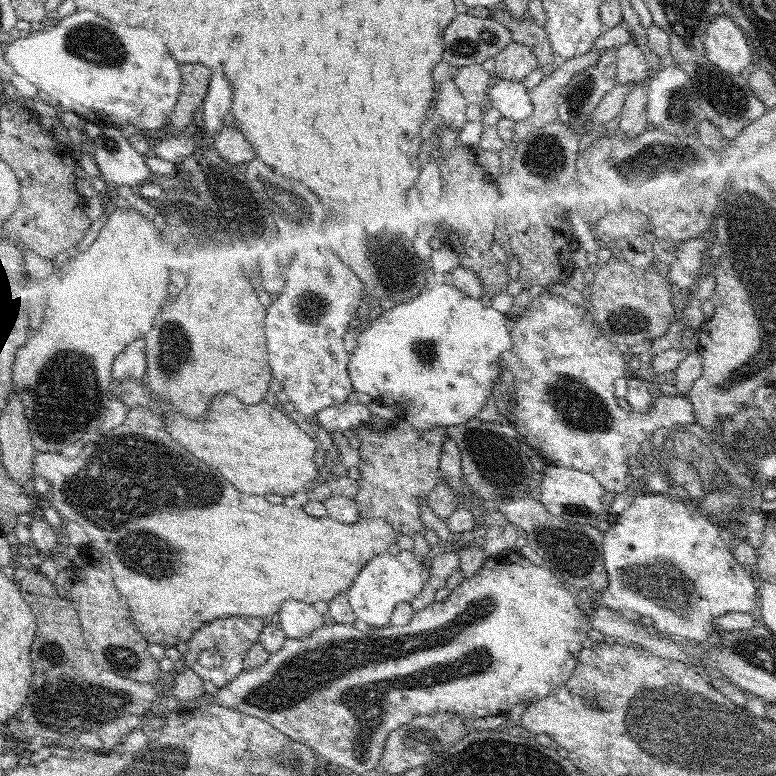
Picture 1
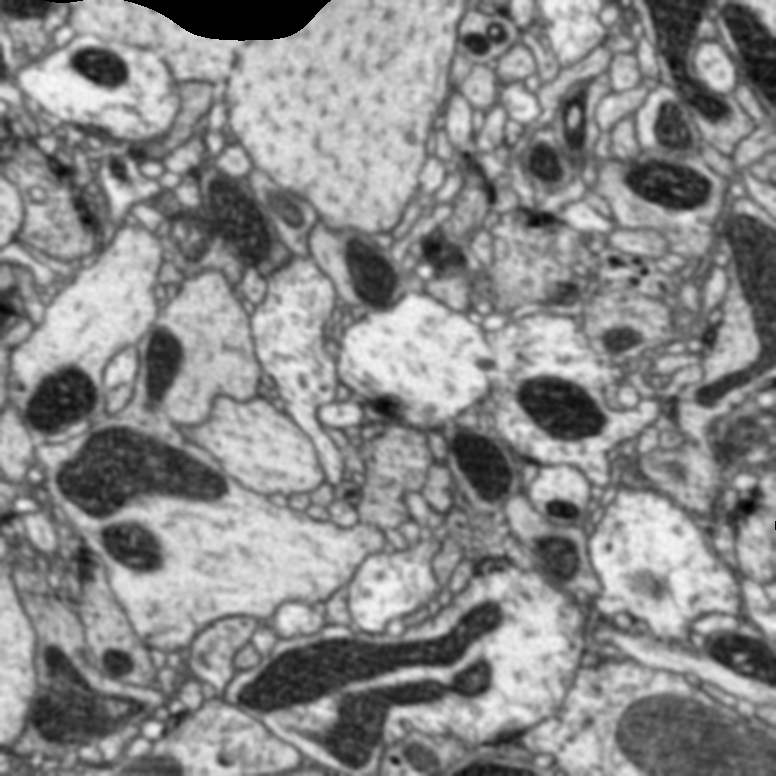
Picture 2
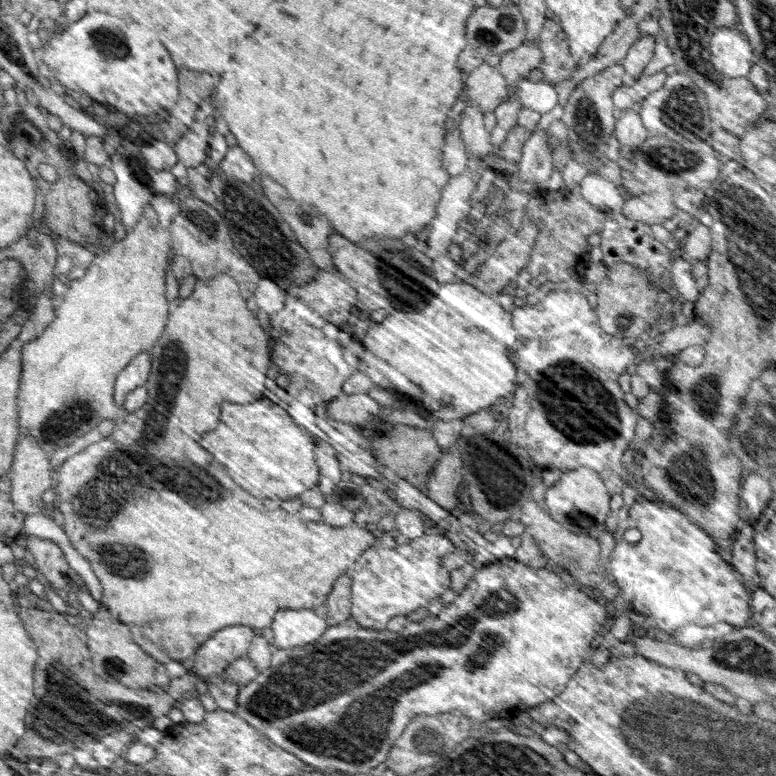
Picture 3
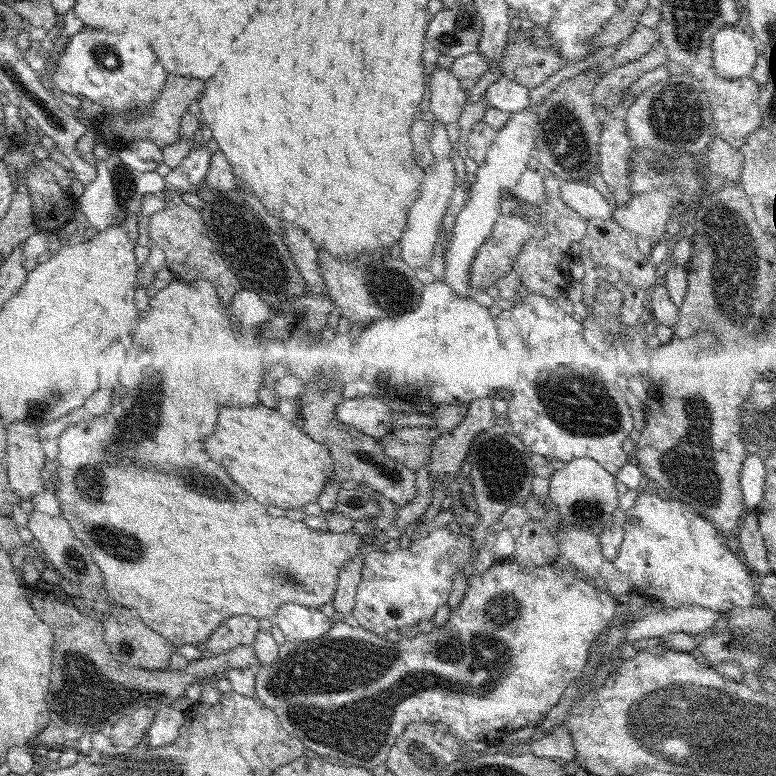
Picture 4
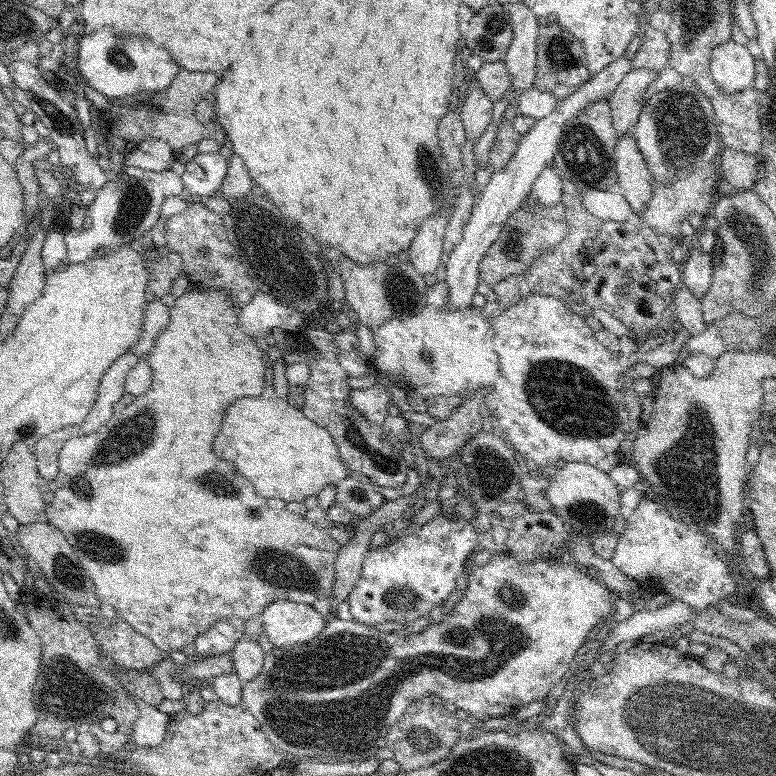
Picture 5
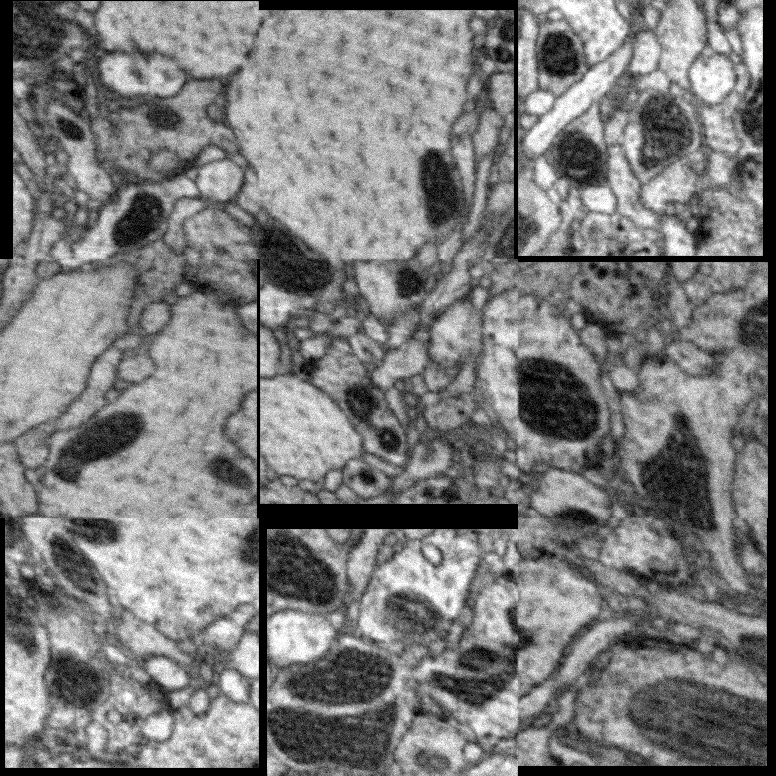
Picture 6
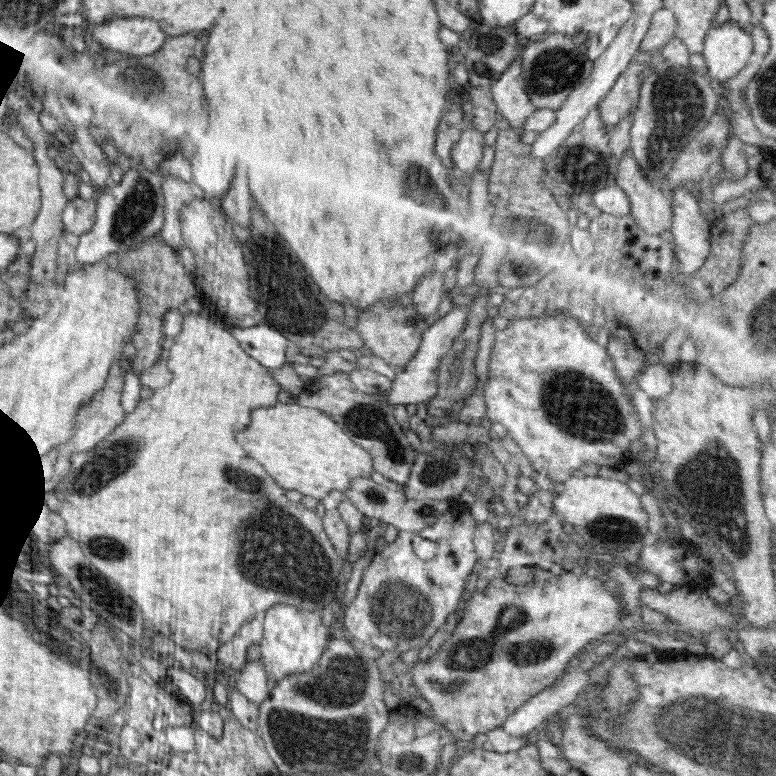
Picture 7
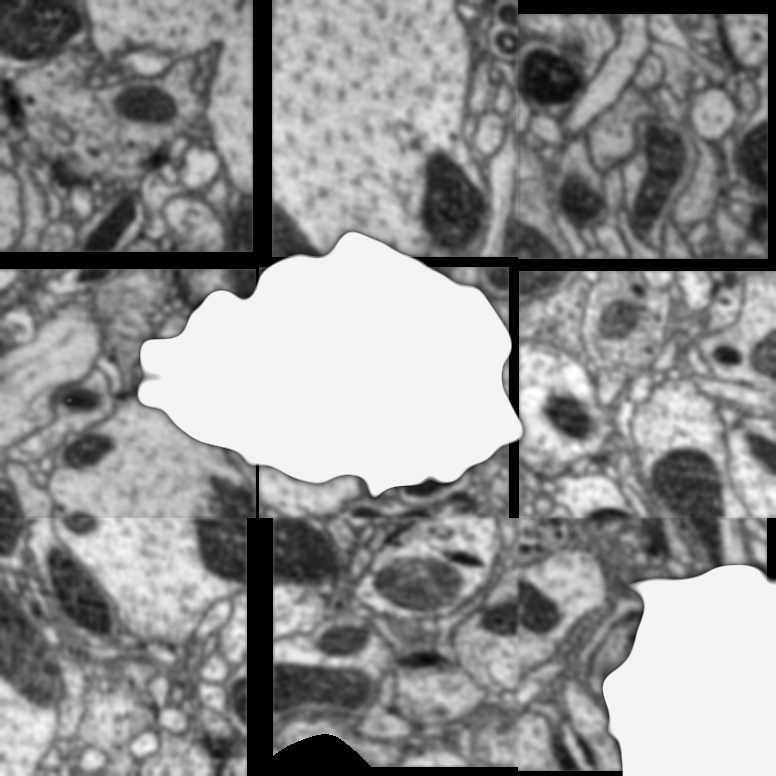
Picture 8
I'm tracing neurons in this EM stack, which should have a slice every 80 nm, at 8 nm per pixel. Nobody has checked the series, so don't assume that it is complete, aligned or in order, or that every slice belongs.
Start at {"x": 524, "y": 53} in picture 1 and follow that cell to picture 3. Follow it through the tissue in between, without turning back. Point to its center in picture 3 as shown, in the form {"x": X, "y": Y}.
{"x": 518, "y": 64}

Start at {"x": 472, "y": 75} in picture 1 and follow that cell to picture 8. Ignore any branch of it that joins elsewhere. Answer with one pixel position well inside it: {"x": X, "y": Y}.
{"x": 490, "y": 135}

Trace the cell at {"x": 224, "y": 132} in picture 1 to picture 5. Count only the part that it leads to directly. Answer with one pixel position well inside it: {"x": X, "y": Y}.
{"x": 238, "y": 184}

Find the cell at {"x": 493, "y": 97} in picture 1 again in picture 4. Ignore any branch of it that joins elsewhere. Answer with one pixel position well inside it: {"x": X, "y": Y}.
{"x": 505, "y": 94}

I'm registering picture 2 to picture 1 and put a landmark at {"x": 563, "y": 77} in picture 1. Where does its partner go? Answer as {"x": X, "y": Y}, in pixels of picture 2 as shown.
{"x": 564, "y": 80}

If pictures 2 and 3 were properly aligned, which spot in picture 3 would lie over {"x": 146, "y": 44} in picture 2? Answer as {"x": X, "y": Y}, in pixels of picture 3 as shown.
{"x": 149, "y": 23}

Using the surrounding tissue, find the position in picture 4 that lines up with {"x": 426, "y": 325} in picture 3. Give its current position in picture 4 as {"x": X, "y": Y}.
{"x": 410, "y": 326}

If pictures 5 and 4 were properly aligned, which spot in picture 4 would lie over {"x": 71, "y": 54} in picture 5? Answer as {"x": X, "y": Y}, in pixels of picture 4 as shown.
{"x": 64, "y": 56}

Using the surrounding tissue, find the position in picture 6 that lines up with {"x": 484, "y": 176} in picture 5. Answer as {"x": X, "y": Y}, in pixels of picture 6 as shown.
{"x": 489, "y": 183}

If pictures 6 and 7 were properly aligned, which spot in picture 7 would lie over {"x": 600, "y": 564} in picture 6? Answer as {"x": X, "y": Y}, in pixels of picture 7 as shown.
{"x": 621, "y": 580}

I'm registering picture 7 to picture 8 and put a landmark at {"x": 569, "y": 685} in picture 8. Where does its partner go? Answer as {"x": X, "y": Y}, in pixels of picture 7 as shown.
{"x": 565, "y": 712}

